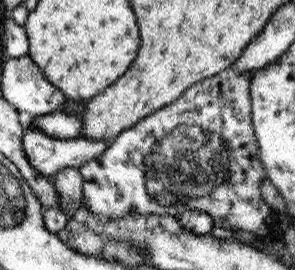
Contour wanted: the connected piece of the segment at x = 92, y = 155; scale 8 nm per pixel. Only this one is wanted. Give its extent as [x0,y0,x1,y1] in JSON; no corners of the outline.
[23,125,108,179]

